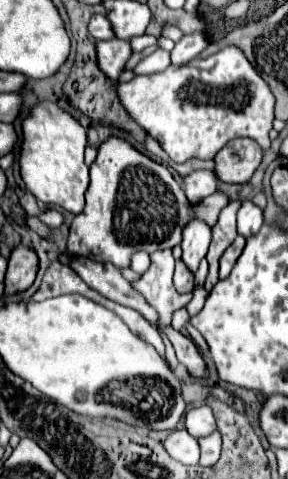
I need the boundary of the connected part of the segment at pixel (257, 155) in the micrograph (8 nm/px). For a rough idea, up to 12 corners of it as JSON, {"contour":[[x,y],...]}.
{"contour":[[234,139],[214,157],[222,183],[246,183],[262,161],[252,139]]}

